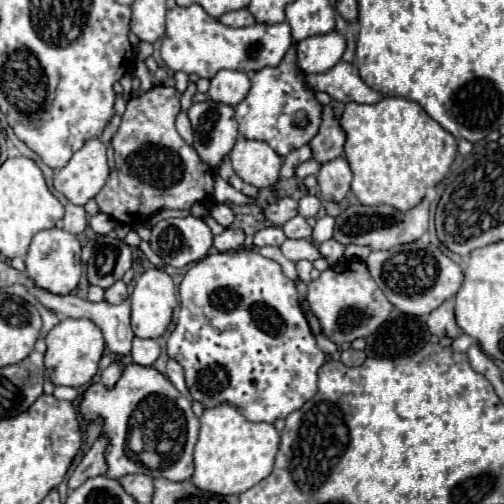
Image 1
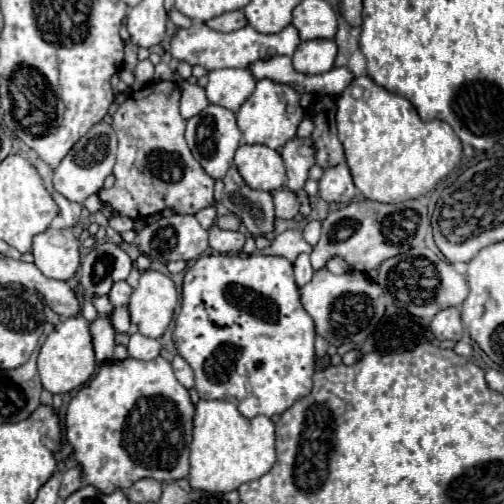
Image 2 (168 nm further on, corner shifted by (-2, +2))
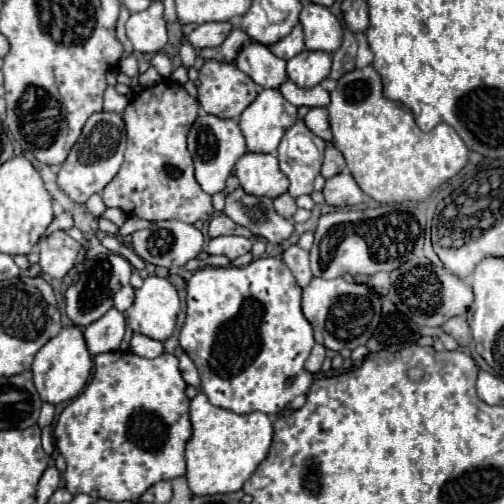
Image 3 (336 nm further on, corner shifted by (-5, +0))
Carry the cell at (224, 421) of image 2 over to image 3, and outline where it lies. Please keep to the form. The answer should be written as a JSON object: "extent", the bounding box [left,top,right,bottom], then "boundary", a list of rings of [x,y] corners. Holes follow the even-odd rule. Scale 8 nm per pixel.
{"extent":[185,393,273,495],"boundary":[[[197,393],[191,399],[189,405],[189,419],[193,425],[193,435],[185,445],[185,461],[187,461],[187,471],[185,479],[189,481],[189,489],[195,495],[217,495],[217,493],[233,493],[243,487],[243,483],[251,477],[251,473],[257,469],[259,461],[267,457],[267,449],[271,447],[271,437],[273,437],[273,425],[269,415],[255,411],[247,415],[237,415],[233,411],[215,407],[207,401],[205,393]]]}

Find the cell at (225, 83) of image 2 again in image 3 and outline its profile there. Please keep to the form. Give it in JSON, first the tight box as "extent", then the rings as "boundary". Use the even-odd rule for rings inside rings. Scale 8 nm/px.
{"extent":[199,61,257,119],"boundary":[[[205,61],[199,69],[199,103],[203,113],[235,119],[257,97],[257,85],[233,63]]]}

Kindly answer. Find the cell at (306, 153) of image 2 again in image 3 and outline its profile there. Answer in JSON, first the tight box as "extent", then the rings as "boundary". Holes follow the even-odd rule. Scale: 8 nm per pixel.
{"extent":[277,117,323,197],"boundary":[[[301,117],[285,131],[277,147],[277,159],[281,171],[291,181],[289,187],[291,197],[311,195],[313,181],[321,171],[323,151],[317,147],[315,133],[307,129]]]}

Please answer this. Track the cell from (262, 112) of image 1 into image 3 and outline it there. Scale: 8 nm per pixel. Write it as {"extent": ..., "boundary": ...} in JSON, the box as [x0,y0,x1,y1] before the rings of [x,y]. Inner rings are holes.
{"extent":[239,89,297,153],"boundary":[[[265,89],[243,111],[239,127],[247,139],[249,153],[275,153],[283,133],[295,123],[297,107],[279,89]]]}

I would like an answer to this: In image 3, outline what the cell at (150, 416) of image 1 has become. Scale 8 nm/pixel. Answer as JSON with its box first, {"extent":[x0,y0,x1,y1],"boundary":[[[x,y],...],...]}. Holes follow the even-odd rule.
{"extent":[53,351,191,503],"boundary":[[[115,351],[115,353],[99,353],[93,357],[95,363],[95,371],[93,371],[93,379],[91,383],[85,387],[85,391],[75,397],[59,415],[57,419],[57,427],[53,429],[53,437],[55,437],[55,447],[57,451],[65,457],[67,461],[67,469],[65,469],[65,489],[73,495],[85,493],[91,497],[101,497],[113,503],[121,503],[121,501],[135,501],[139,503],[141,495],[155,483],[159,481],[167,481],[167,479],[175,479],[185,475],[185,443],[191,437],[191,421],[189,421],[189,399],[185,397],[185,381],[181,377],[179,371],[179,361],[175,355],[171,353],[163,353],[157,359],[143,359],[131,351]]]}

